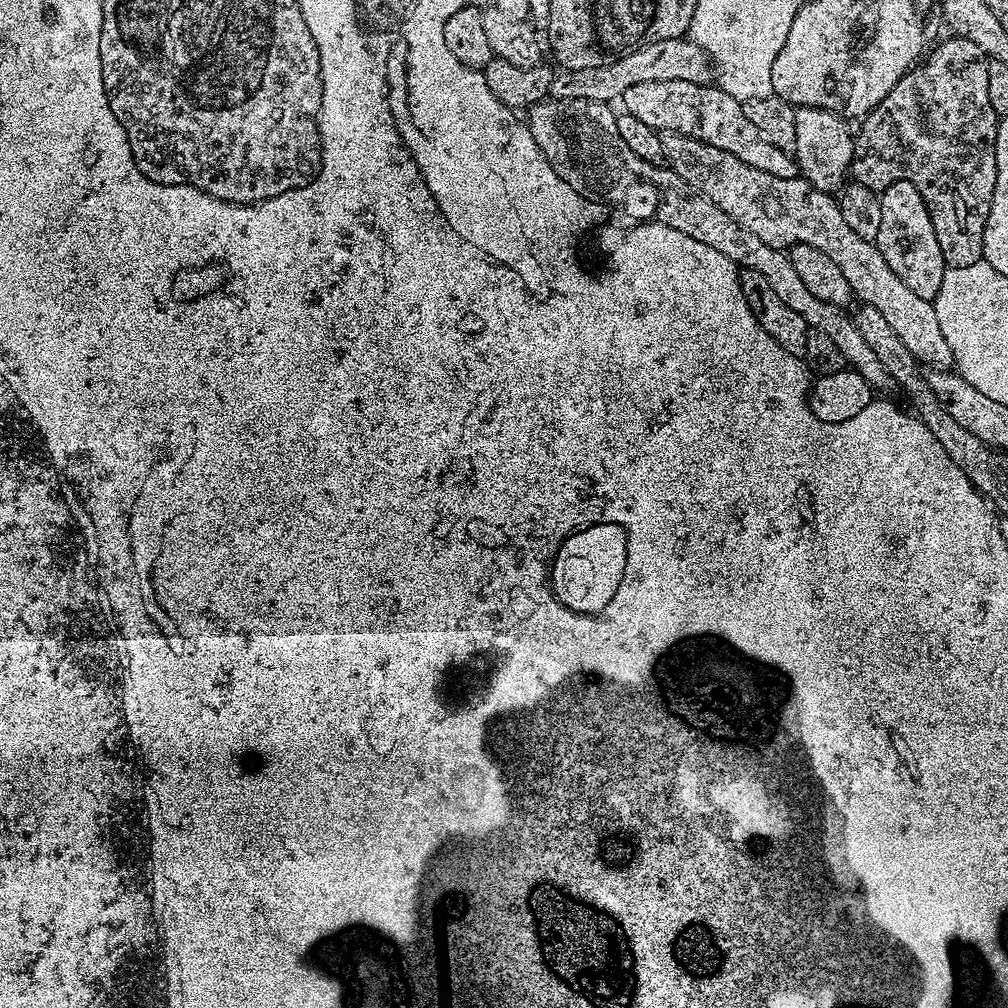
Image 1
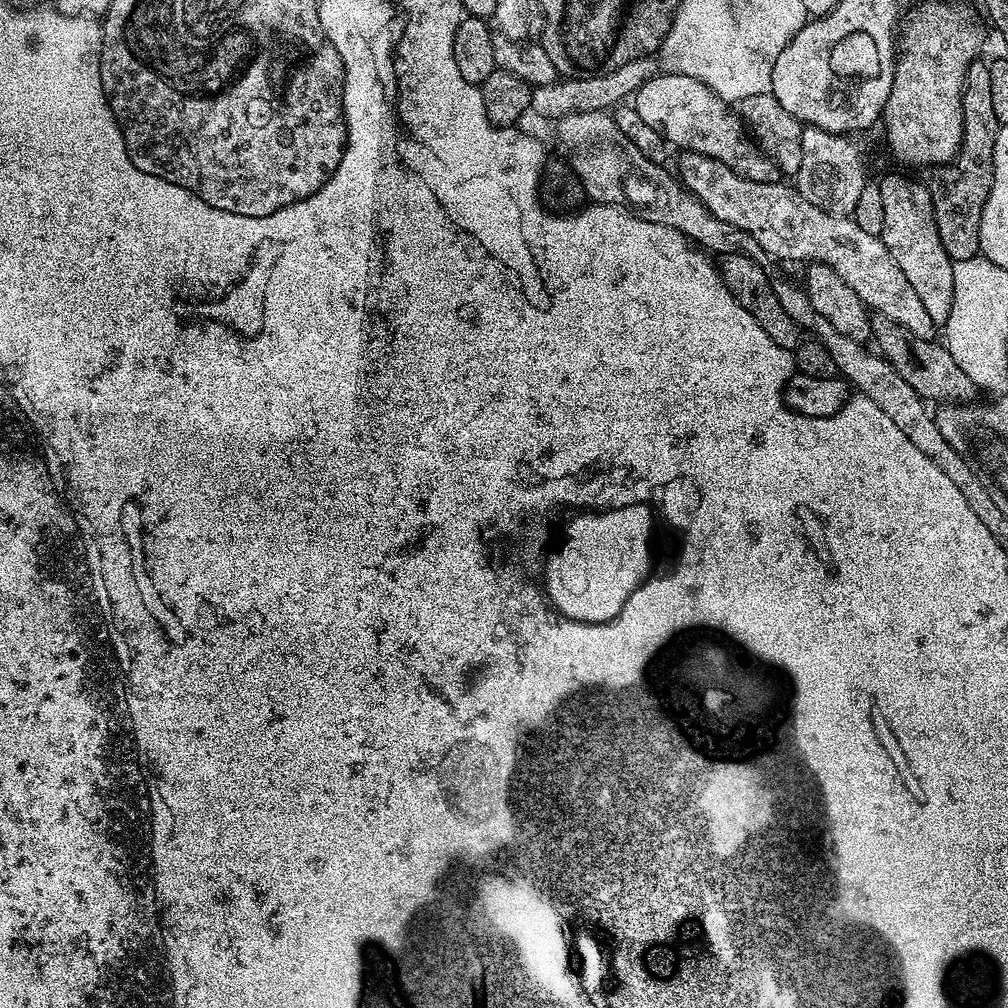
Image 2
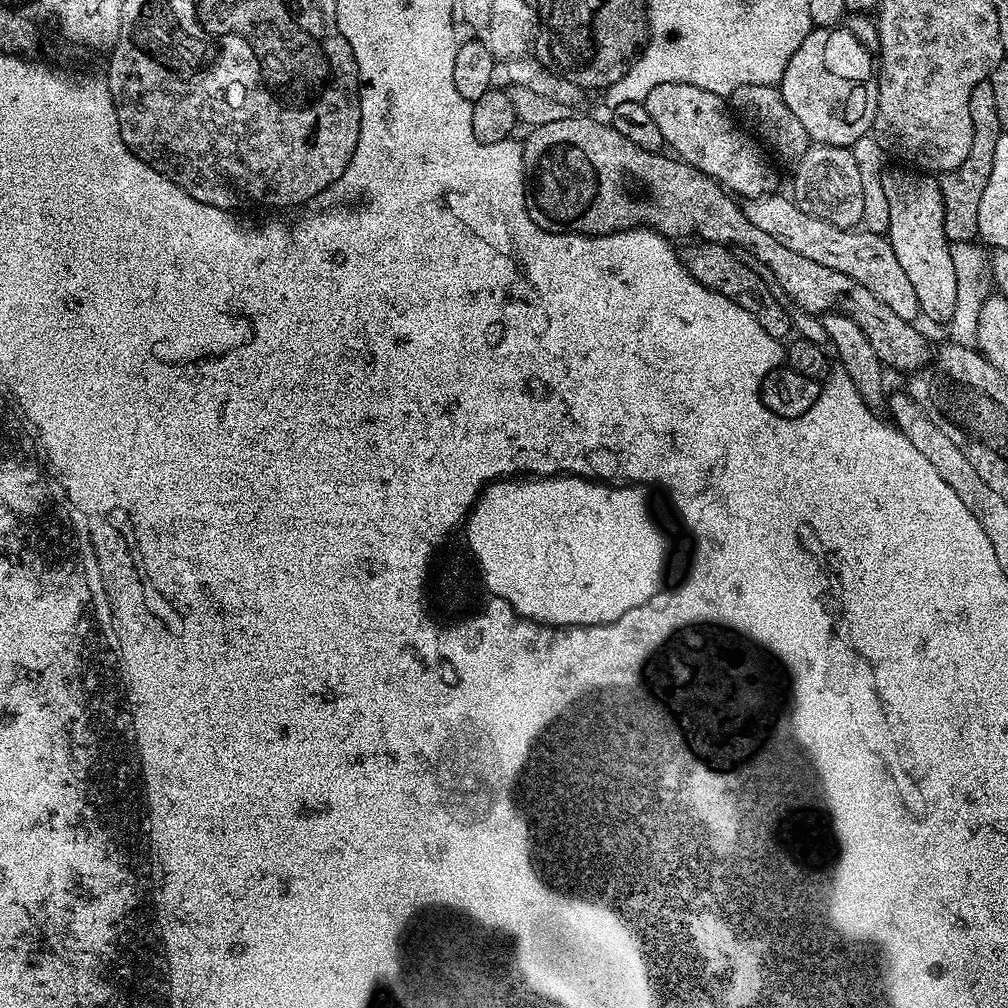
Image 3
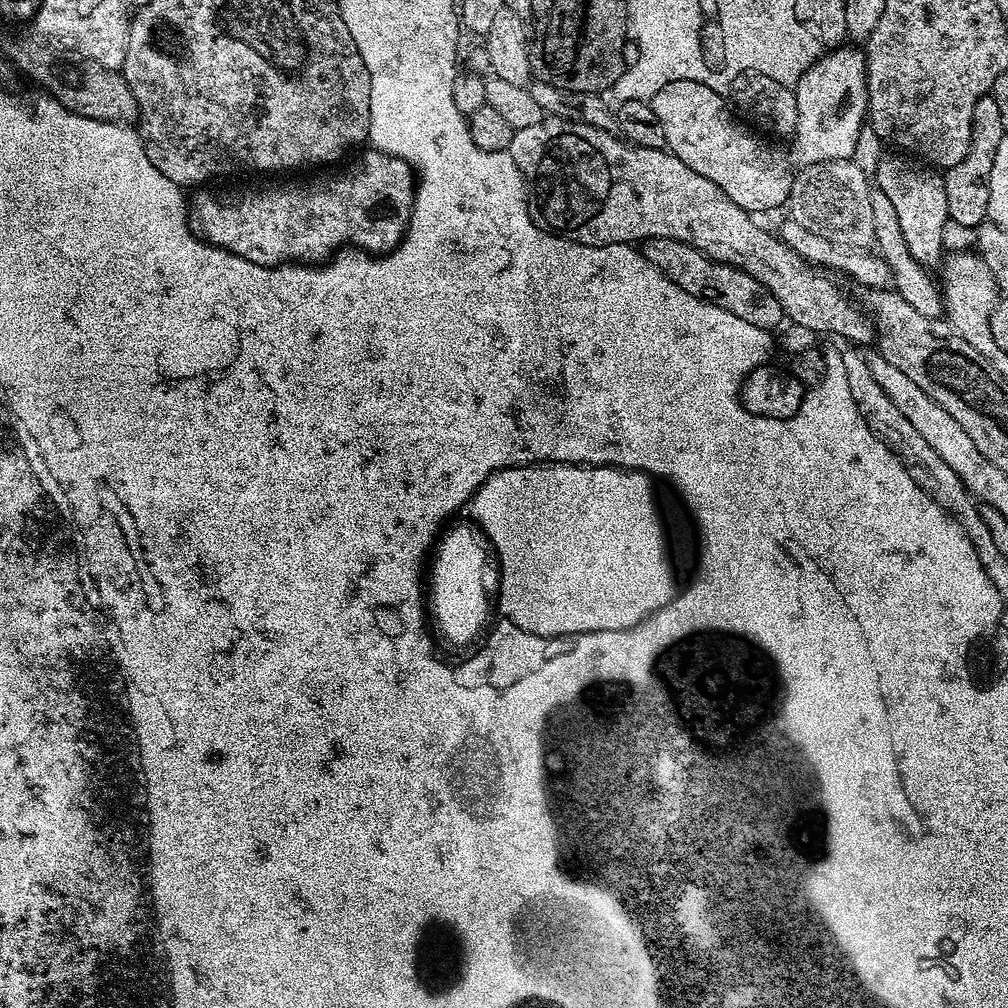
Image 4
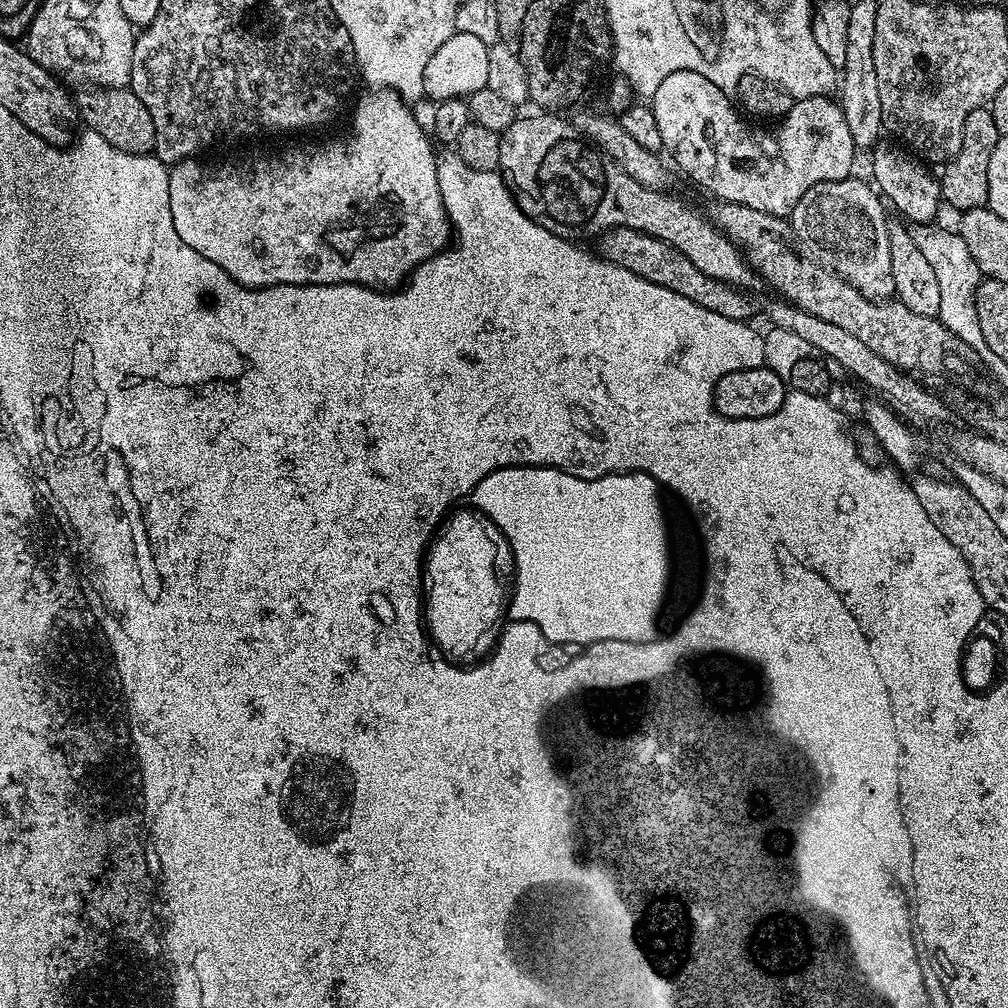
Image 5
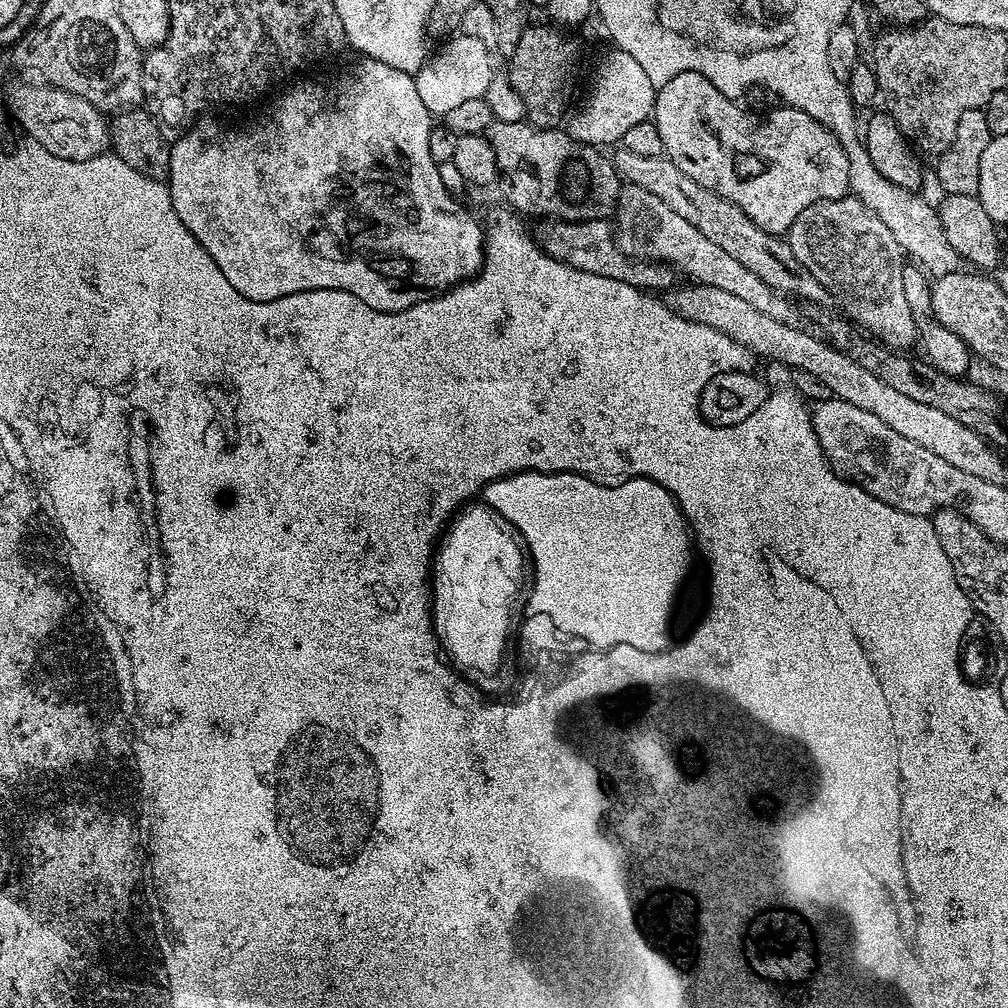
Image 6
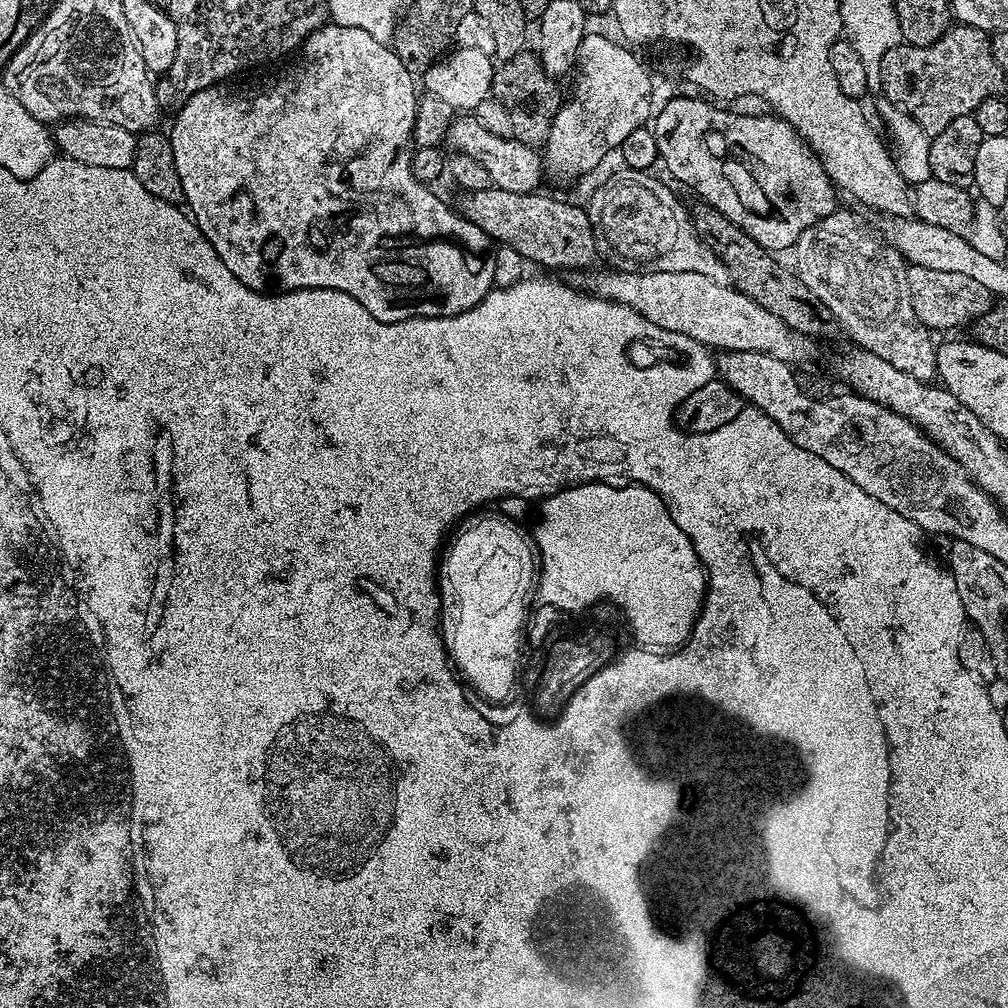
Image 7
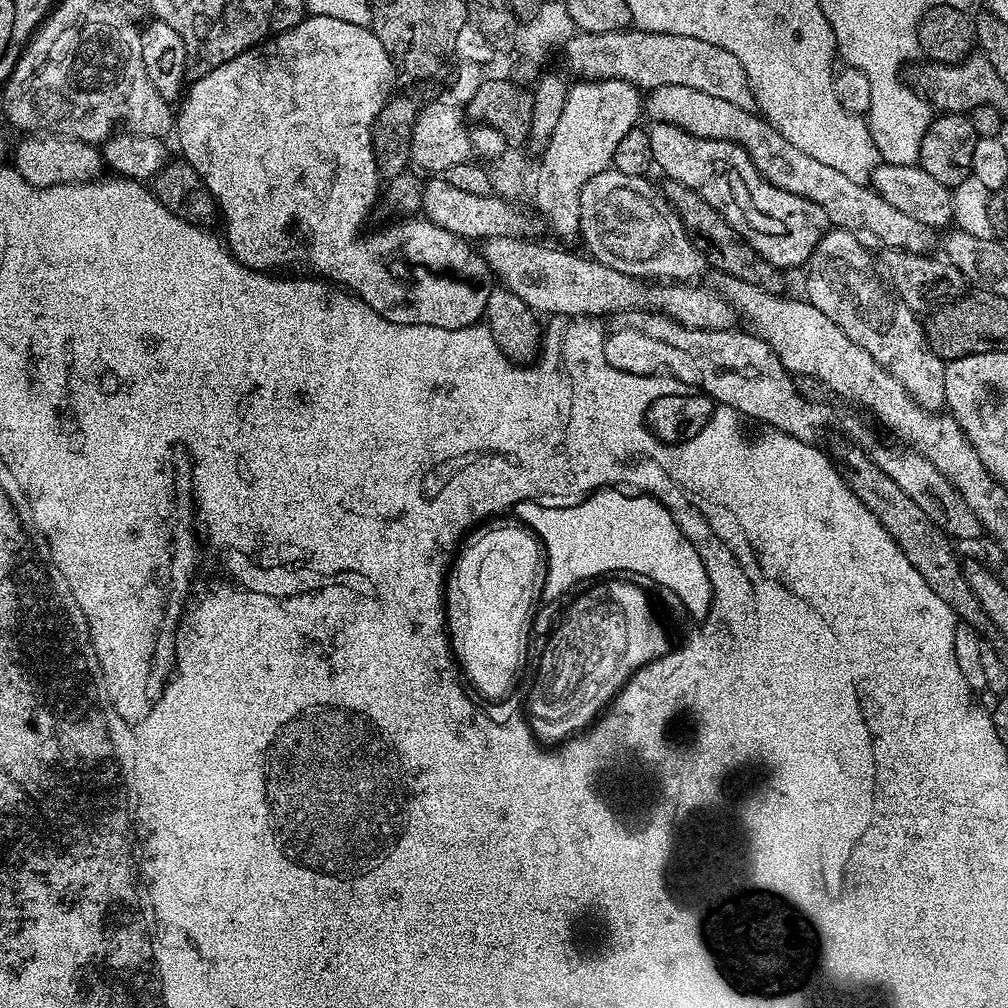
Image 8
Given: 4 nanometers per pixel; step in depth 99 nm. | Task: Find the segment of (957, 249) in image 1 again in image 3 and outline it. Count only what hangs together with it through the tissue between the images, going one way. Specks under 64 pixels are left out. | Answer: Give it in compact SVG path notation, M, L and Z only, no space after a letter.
M991 79L978 82L974 94L970 94L970 118L974 122L974 142L970 154L962 166L939 177L940 204L944 207L944 226L946 238L952 243L975 241L979 237L978 206L982 203L982 193L986 182L990 182L990 170L994 170L994 149L1002 131L998 122L998 110L994 99L994 86Z

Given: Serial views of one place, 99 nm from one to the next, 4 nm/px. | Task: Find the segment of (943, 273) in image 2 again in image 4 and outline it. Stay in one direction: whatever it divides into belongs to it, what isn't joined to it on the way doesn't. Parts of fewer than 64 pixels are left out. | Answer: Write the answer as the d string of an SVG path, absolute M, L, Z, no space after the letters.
M885 155L876 164L875 187L880 188L882 194L886 194L886 198L890 198L891 204L894 205L894 210L898 214L898 222L902 226L902 234L906 237L906 246L910 246L912 257L925 266L939 265L946 252L942 242L942 228L949 220L943 175L903 155L892 155L896 156Z

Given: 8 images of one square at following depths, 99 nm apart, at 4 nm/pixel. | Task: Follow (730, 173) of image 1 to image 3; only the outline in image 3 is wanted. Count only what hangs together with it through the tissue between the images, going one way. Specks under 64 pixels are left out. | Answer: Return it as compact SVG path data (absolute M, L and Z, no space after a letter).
M776 195L759 196L743 205L746 218L750 218L750 222L758 226L758 230L770 234L770 238L775 238L777 242L782 242L782 246L811 258L822 266L830 266L830 270L838 270L838 274L846 274L846 278L854 278L854 282L862 282L862 286L866 286L866 290L870 290L874 298L886 302L886 306L890 306L890 310L894 310L898 318L915 321L920 316L914 286L910 286L910 278L906 278L898 258L894 258L894 250L884 236L827 224L806 214L787 195Z

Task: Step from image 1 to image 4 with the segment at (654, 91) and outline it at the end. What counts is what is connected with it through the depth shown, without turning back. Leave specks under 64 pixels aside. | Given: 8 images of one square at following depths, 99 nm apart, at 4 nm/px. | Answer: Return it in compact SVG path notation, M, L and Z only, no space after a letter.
M676 80L662 86L662 90L658 90L658 94L652 96L650 103L654 114L658 114L658 122L662 122L667 151L682 162L686 162L690 170L698 170L702 178L710 178L714 186L723 190L726 198L738 202L738 206L742 206L748 212L761 214L760 212L768 212L771 208L783 209L787 205L788 195L792 189L794 167L792 168L791 162L782 153L775 152L768 144L763 144L755 131L747 132L732 117L733 109L726 100L724 105L724 100L725 97L721 93L714 91L709 84L704 84L701 80Z

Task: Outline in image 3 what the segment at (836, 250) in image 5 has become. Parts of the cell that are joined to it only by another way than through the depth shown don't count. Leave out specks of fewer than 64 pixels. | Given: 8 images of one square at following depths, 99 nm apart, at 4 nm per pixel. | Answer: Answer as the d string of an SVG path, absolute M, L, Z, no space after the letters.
M813 143L802 159L795 161L796 177L792 180L791 199L795 200L799 208L806 214L818 218L827 224L839 228L855 229L862 218L862 177L858 175L858 166L854 163L851 148L839 148L827 144Z

